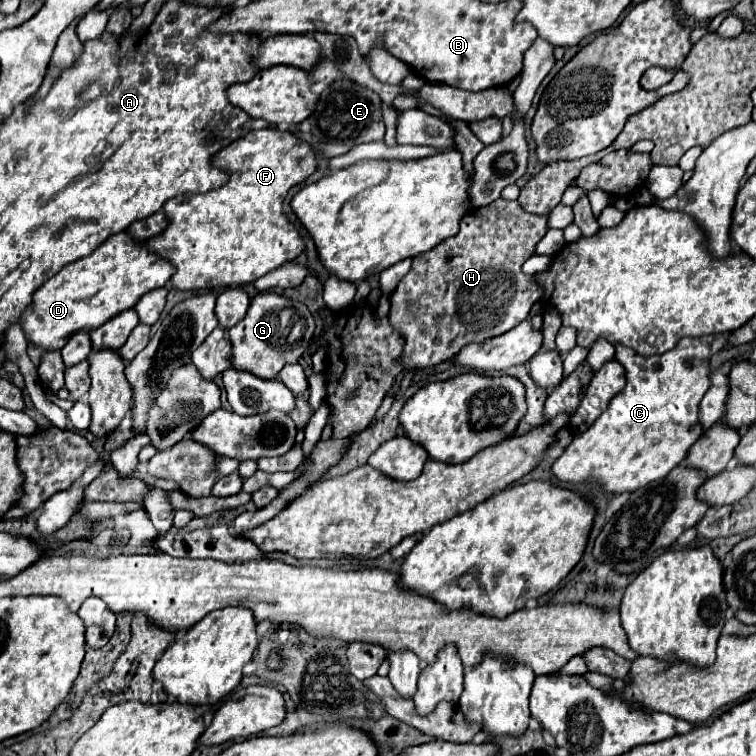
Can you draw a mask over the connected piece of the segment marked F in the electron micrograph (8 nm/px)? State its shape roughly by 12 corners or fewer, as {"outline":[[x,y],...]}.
{"outline":[[253,129],[229,183],[165,203],[145,241],[179,291],[247,285],[305,249],[283,213],[309,143]]}

